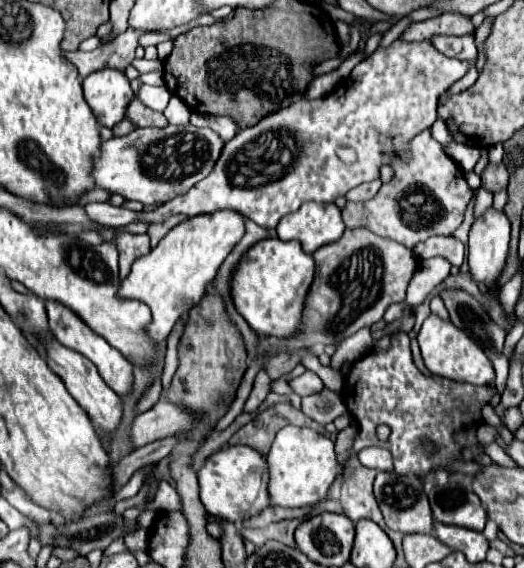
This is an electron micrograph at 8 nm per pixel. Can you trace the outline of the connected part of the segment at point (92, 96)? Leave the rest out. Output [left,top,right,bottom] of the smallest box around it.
[84,69,134,129]

